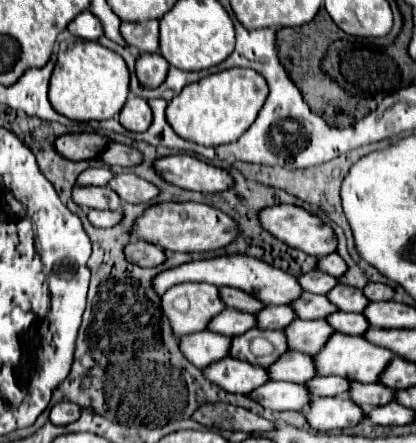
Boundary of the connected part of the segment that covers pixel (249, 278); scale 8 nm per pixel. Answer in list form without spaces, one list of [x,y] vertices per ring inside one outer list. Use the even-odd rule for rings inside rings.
[[[220,255],[212,259],[200,259],[200,261],[190,261],[184,265],[178,265],[174,269],[166,269],[152,279],[152,287],[156,289],[156,295],[162,295],[166,289],[178,283],[188,283],[188,281],[200,281],[200,283],[212,283],[216,287],[236,287],[240,291],[246,291],[260,299],[264,305],[290,305],[294,299],[302,295],[302,287],[298,285],[298,279],[292,277],[290,273],[272,267],[264,261],[256,261],[250,255]]]

